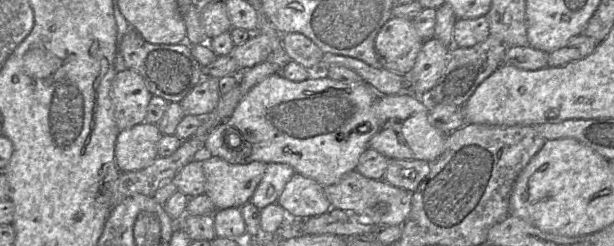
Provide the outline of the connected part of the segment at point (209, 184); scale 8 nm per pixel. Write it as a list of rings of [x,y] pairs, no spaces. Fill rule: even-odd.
[[[212,156],[201,164],[206,177],[205,194],[211,198],[217,210],[222,210],[241,207],[250,200],[265,173],[267,163],[252,161],[231,164]]]

